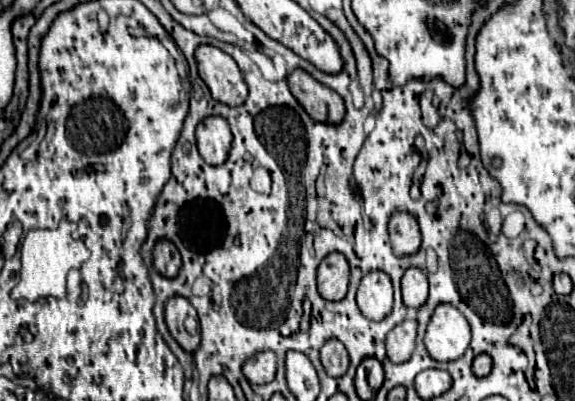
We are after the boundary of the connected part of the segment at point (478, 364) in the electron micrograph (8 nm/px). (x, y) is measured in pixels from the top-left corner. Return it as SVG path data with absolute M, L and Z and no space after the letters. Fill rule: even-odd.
M485 353L477 355L477 357L473 359L473 373L475 373L477 377L485 377L489 371L491 371L491 357L487 357Z

